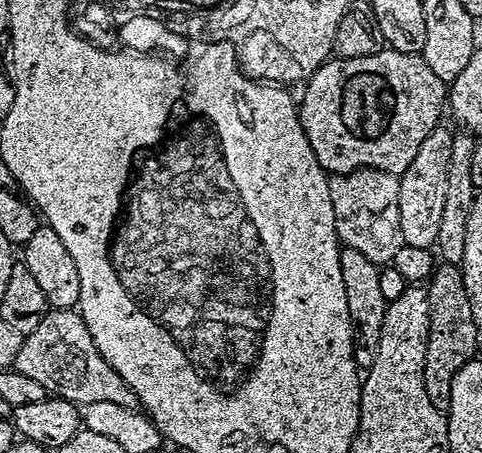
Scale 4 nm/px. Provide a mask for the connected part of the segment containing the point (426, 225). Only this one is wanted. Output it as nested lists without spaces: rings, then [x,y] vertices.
[[[439,128],[420,144],[420,152],[399,177],[400,232],[405,245],[430,250],[438,241],[440,215],[444,213],[444,191],[448,188],[448,160],[452,160],[454,134]]]

